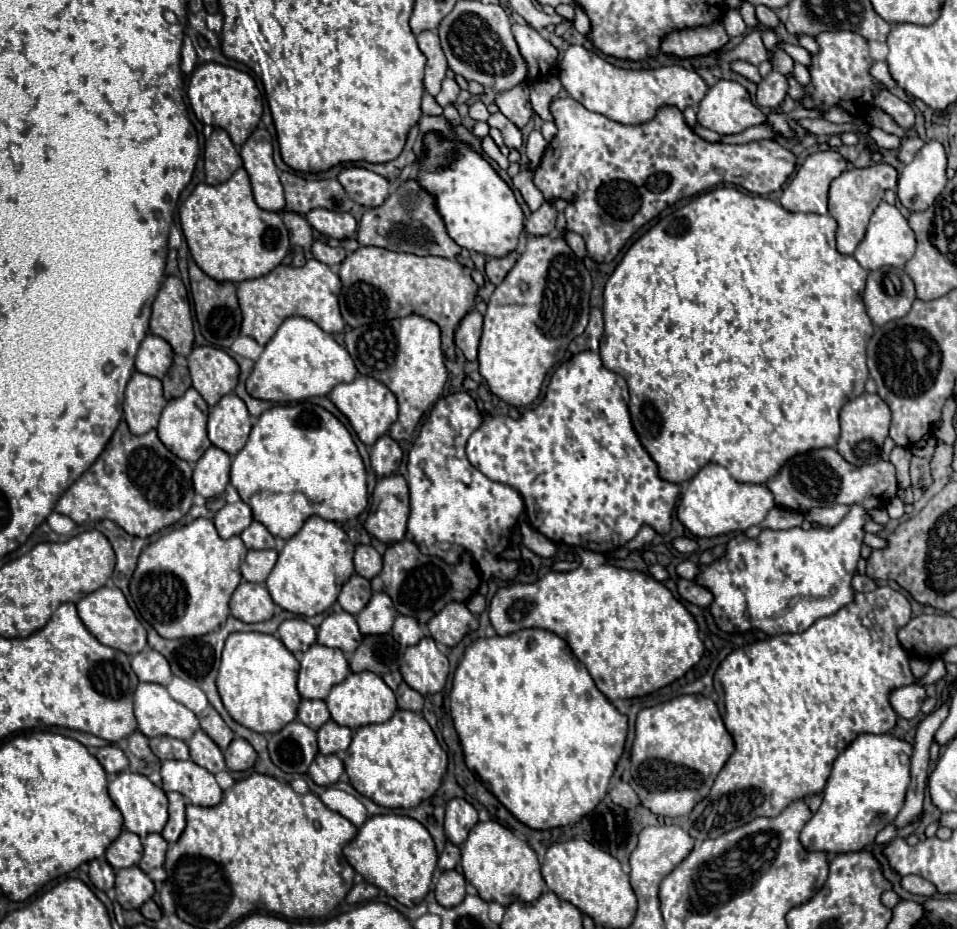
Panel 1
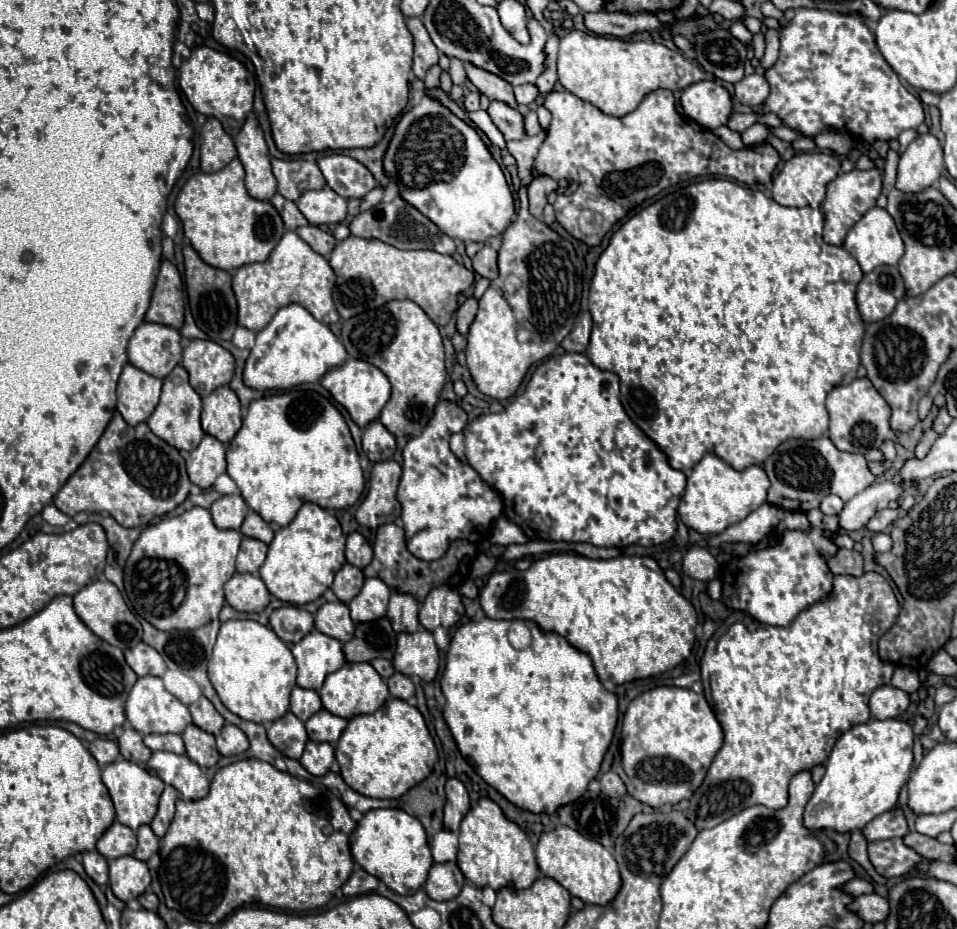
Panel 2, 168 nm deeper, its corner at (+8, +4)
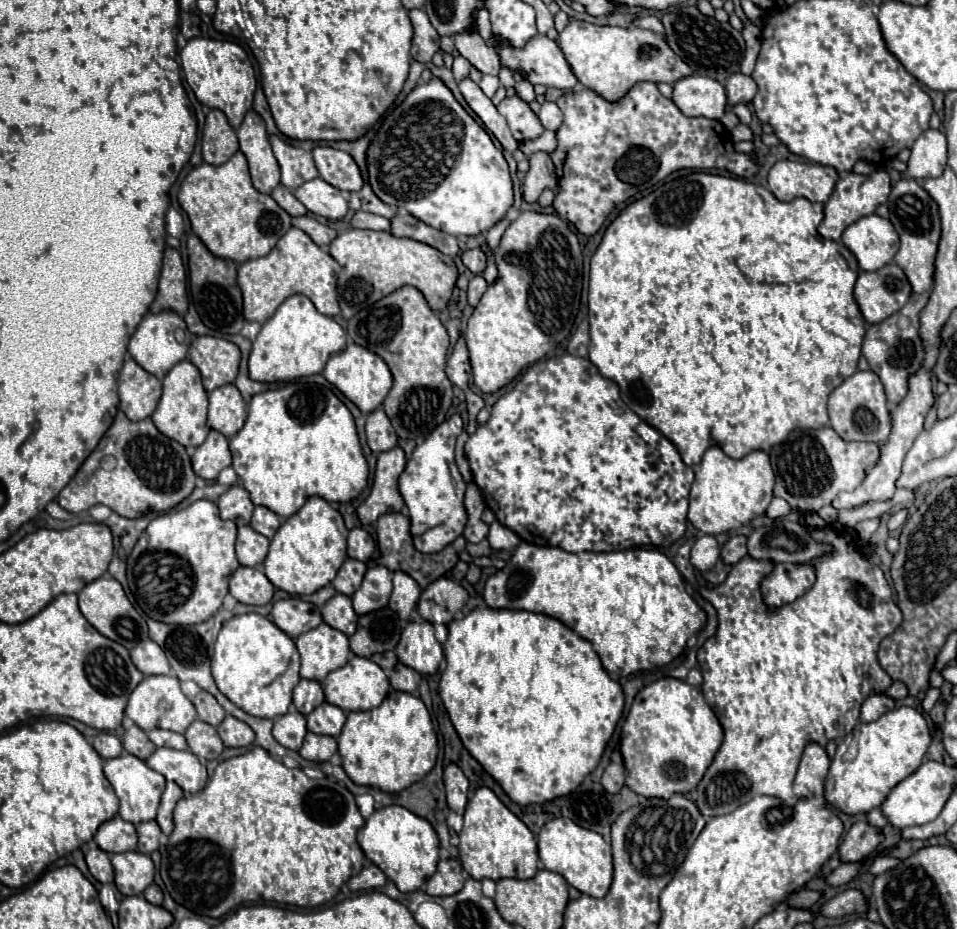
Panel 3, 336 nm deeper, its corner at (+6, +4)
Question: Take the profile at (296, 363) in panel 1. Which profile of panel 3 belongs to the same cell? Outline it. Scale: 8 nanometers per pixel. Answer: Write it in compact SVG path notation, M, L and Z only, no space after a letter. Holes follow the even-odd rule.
M293 294L257 334L249 356L249 376L259 382L289 382L293 378L319 374L325 368L325 360L329 360L337 348L345 348L345 344L347 334L331 316L317 312L307 296Z

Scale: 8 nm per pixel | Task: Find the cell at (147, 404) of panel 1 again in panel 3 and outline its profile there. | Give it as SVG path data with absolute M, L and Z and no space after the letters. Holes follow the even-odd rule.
M127 358L119 372L119 408L129 420L145 420L153 414L161 398L161 382Z

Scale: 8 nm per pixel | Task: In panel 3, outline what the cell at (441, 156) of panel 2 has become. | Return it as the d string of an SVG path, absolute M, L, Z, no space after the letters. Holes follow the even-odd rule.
M439 78L417 84L397 108L383 116L367 148L367 172L369 184L381 202L397 206L417 220L453 236L477 236L487 232L513 204L513 186L503 152L495 148L485 128L465 112Z

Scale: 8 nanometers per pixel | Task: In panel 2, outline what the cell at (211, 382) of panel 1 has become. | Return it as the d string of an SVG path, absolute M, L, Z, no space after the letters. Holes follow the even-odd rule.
M191 340L183 348L181 366L189 374L193 390L205 398L215 388L227 386L233 376L233 356L213 340Z

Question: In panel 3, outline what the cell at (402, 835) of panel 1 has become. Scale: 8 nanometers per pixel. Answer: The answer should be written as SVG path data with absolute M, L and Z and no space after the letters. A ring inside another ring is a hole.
M391 804L387 808L379 808L371 818L367 818L365 826L359 830L357 842L363 848L365 856L371 862L375 862L385 872L385 876L395 882L395 886L401 892L419 890L429 880L429 876L433 876L433 872L437 870L437 862L439 862L439 838L437 838L437 832L433 830L433 826L431 826L429 820L413 814L411 810L407 810L403 806Z

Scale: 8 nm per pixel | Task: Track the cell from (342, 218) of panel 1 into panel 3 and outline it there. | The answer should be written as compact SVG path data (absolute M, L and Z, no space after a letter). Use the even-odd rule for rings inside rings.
M313 178L293 190L297 200L315 216L339 220L347 214L347 198L343 192L321 178Z

